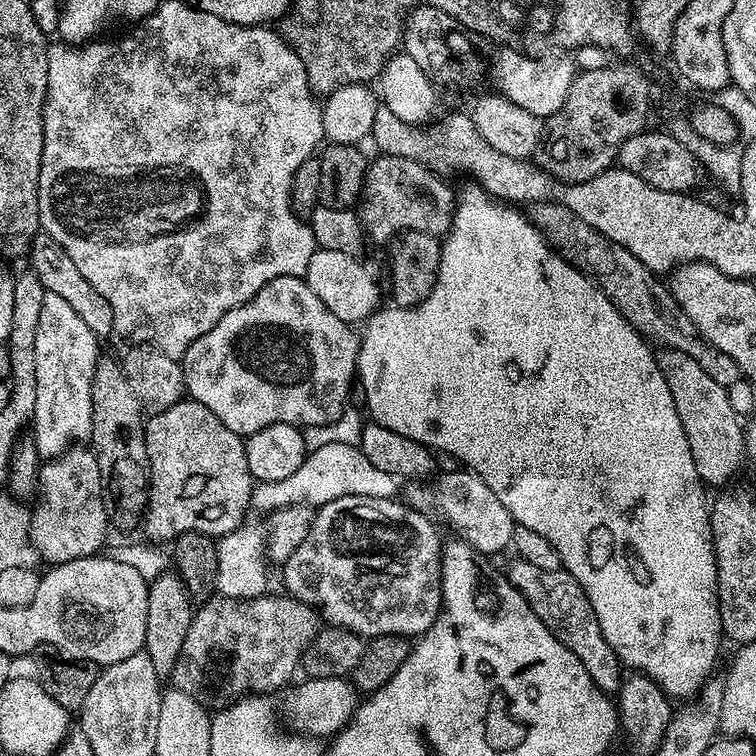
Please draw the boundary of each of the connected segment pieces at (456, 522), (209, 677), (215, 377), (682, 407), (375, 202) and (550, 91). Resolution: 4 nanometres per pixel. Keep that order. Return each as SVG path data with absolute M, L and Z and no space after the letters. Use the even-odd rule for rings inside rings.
M459 470L460 472L448 472L436 484L436 493L432 500L440 511L440 516L453 528L455 535L464 540L472 548L477 548L485 556L495 557L495 552L506 549L512 543L512 535L518 526L512 519L510 510L498 502L494 490L482 482L482 478L474 472Z
M265 594L263 596L255 596L252 600L235 600L229 596L220 596L219 598L211 598L195 609L192 621L190 622L190 631L186 633L186 638L182 642L182 650L178 654L178 662L174 666L170 680L171 683L186 694L193 696L198 703L207 706L212 710L219 710L227 707L233 701L237 701L245 694L268 694L271 688L280 688L292 675L295 674L296 668L301 667L302 657L305 650L310 646L310 642L320 633L322 627L322 617L315 608L312 608L306 602L295 600L293 596L281 594L281 596L272 596L273 594Z
M274 278L254 298L227 312L202 338L184 351L182 365L187 395L214 414L229 430L247 438L271 424L295 424L304 428L329 424L346 409L348 391L354 388L360 336L353 325L340 321L304 278Z
M665 347L658 359L666 386L670 386L670 398L674 398L674 410L682 418L682 430L686 430L686 442L690 442L690 454L700 479L708 486L726 483L746 464L744 428L741 417L730 406L727 387L714 382L689 354Z
M381 153L373 157L364 175L358 214L367 237L384 245L400 232L415 231L434 237L447 235L452 227L458 196L438 172L401 155Z
M501 47L499 51L492 60L495 91L510 102L522 106L522 110L530 110L530 114L538 118L547 118L555 114L562 102L566 102L572 80L578 71L573 57L568 54L529 54L505 47Z

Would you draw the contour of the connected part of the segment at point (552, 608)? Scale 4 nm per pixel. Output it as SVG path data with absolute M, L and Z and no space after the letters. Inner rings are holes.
M519 558L513 559L513 564L506 568L508 581L511 582L526 598L530 610L542 618L542 622L586 666L590 678L604 692L614 694L620 688L622 665L614 654L610 642L602 634L602 626L598 626L598 618L586 598L584 588L569 572L554 570L538 570L538 566L530 566L530 562Z

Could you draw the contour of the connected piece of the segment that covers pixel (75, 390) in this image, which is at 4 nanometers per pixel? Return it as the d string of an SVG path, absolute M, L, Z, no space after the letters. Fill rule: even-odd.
M44 293L42 314L38 317L38 334L30 341L30 359L36 371L36 397L34 414L30 421L31 437L36 441L36 449L42 458L55 458L64 453L73 442L84 442L91 434L91 383L94 380L96 364L102 357L101 341L78 318L78 313L58 294Z

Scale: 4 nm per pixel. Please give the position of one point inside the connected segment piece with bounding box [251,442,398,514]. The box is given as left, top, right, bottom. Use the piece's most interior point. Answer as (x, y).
(337, 470)

